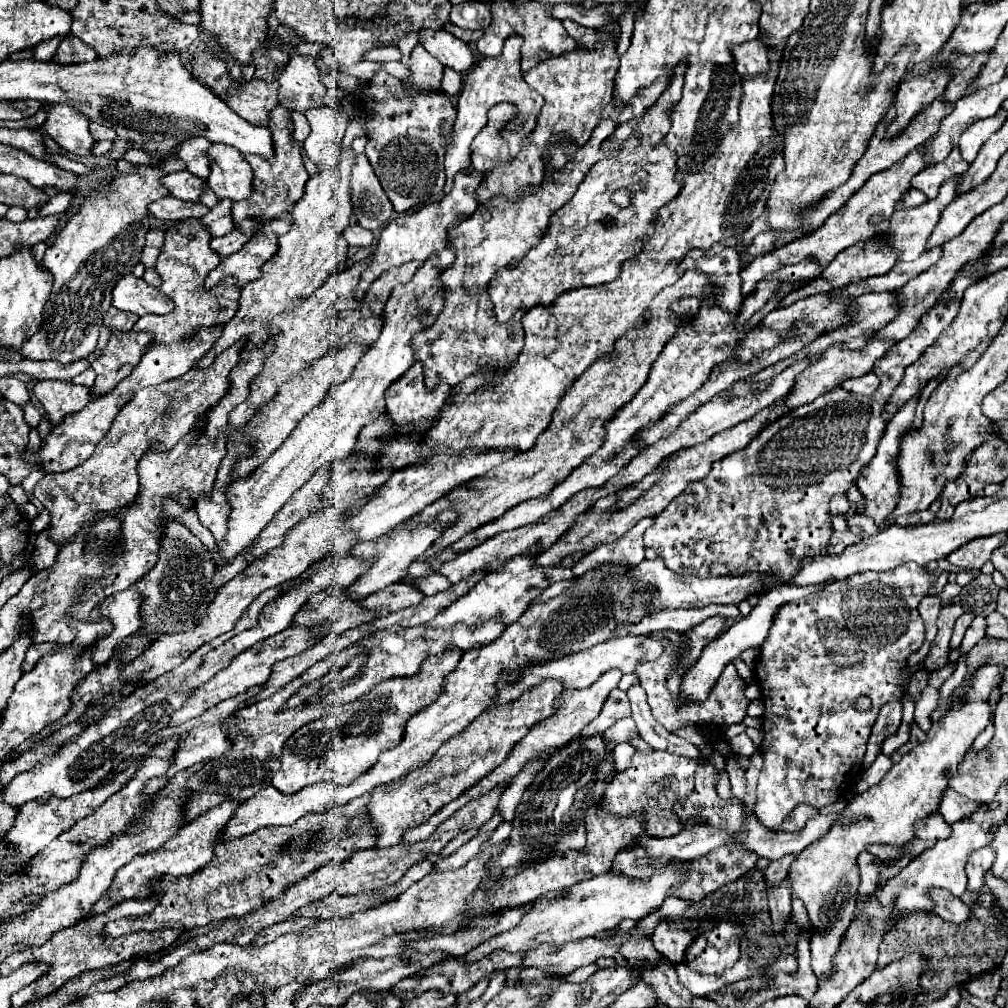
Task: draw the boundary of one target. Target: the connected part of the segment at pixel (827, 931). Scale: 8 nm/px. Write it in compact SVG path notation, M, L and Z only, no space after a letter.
M985 665L977 669L971 677L973 687L969 693L969 703L955 705L943 719L935 721L927 733L927 741L917 745L913 751L903 755L901 763L895 763L891 771L865 793L857 793L857 797L847 805L847 815L857 817L865 815L869 819L861 819L849 827L833 827L825 837L809 845L801 851L789 867L787 879L791 881L791 897L801 899L809 913L811 921L811 969L817 977L831 971L831 961L839 949L841 937L845 935L853 913L857 911L857 893L859 893L859 867L857 857L869 843L885 843L903 847L913 837L913 823L929 817L929 813L937 811L943 789L947 789L945 771L951 775L957 773L957 765L963 761L967 749L975 741L975 737L989 723L989 693L997 687L999 665Z

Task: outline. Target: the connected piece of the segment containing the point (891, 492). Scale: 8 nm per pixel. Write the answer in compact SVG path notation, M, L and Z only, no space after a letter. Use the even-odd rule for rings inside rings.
M911 399L909 403L905 403L895 417L889 421L889 427L885 429L885 435L877 447L875 457L869 461L869 465L865 465L865 469L861 471L861 477L857 479L857 487L863 495L863 503L857 507L859 515L867 515L875 521L875 525L881 529L881 525L889 527L889 515L893 513L897 499L899 499L899 471L893 467L893 457L897 455L899 443L901 443L901 435L905 435L911 429L911 421L915 415L915 407L917 407L917 399Z

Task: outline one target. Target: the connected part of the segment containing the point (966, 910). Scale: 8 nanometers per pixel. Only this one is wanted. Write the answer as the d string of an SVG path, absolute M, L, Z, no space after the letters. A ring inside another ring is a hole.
M933 889L933 913L945 921L963 923L971 917L971 907L951 893L945 893L945 889Z

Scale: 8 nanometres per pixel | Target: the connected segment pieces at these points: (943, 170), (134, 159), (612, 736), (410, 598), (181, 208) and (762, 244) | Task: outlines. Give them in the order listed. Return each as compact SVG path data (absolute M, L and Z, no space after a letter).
M959 151L959 159L961 159L961 163L959 163L957 171L947 163L947 159L945 159L945 161L941 161L941 163L937 163L937 165L931 165L929 169L923 169L921 173L917 173L917 175L913 177L911 187L915 187L915 189L923 191L923 193L927 195L927 199L937 197L939 187L941 187L945 181L949 181L949 177L957 177L957 175L961 175L963 171L967 171L969 163L965 163L965 161L963 161L961 151Z
M140 148L130 149L123 157L130 157L130 163L132 164L148 165L150 163L150 158Z
M631 717L627 719L621 719L617 721L615 725L611 725L607 731L605 731L605 739L609 741L609 753L613 753L615 745L621 743L621 741L627 741L631 743L637 751L641 753L653 753L653 749L639 737L639 731L635 727L635 721Z
M393 583L387 589L381 589L365 599L365 607L377 609L377 617L385 617L393 611L405 609L409 605L417 605L423 601L423 593L411 585Z
M163 197L155 203L149 205L149 213L161 221L183 221L189 217L203 217L209 209L201 203L189 203L189 201L179 201L175 197Z
M763 233L755 237L755 243L749 247L749 253L761 253L761 251L771 251L775 243L775 233Z

